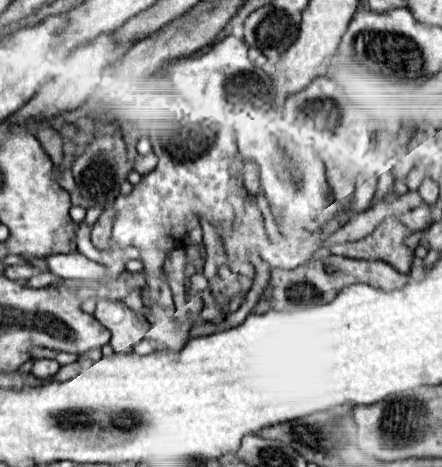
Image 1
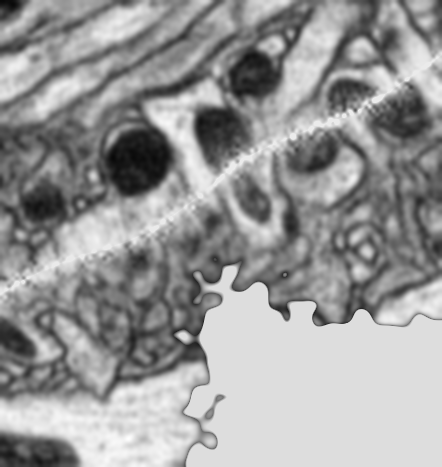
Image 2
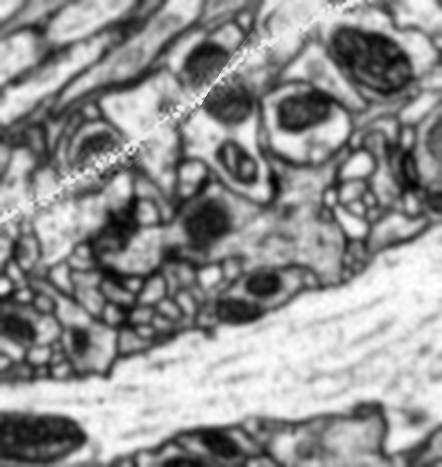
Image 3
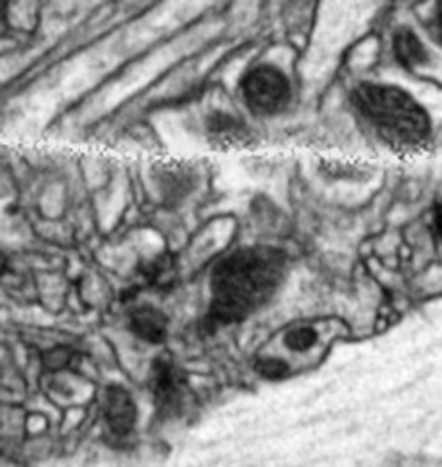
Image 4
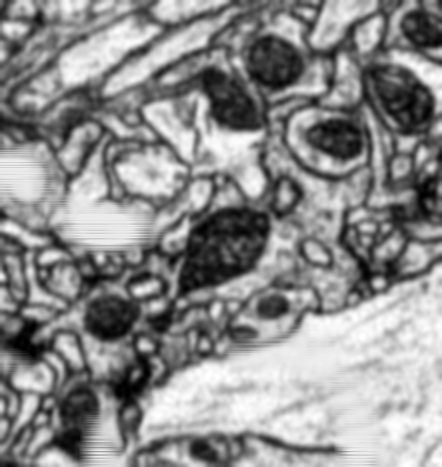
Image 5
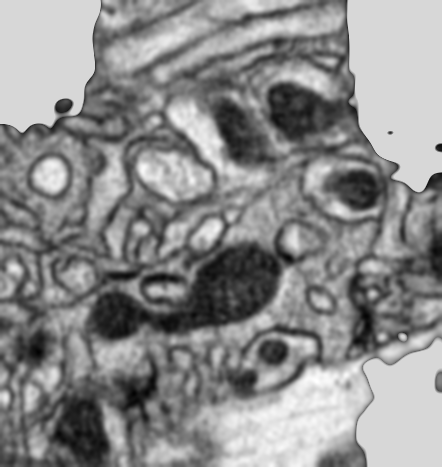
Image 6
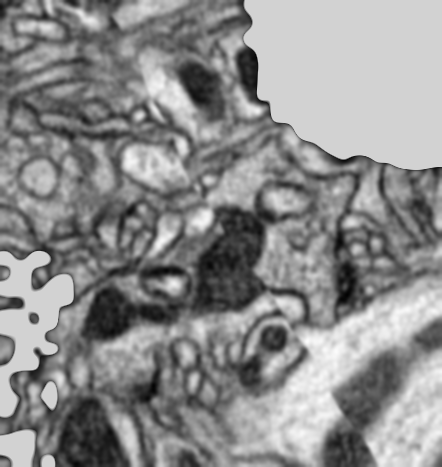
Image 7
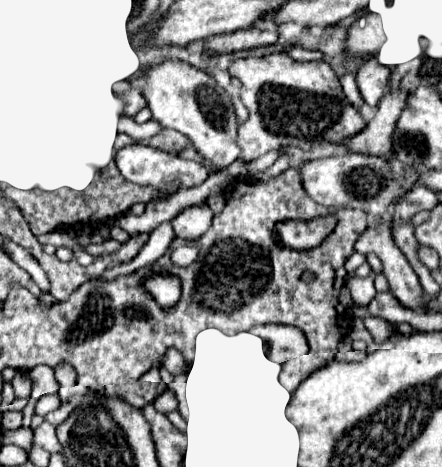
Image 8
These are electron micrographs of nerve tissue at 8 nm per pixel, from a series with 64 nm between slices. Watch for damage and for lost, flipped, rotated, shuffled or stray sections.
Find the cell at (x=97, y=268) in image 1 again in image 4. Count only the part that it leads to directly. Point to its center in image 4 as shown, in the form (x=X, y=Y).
(x=34, y=315)

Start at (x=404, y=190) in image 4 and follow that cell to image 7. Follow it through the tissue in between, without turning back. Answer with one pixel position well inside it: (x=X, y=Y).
(x=396, y=187)

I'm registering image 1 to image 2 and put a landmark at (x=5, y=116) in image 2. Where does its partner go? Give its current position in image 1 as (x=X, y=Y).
(x=52, y=93)

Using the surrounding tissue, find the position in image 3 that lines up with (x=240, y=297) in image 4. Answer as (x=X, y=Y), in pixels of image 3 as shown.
(x=205, y=242)

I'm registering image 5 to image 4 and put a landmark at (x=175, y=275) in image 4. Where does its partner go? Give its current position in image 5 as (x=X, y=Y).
(x=144, y=268)

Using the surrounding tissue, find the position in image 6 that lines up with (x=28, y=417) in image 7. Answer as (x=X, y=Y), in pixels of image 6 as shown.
(x=21, y=414)

